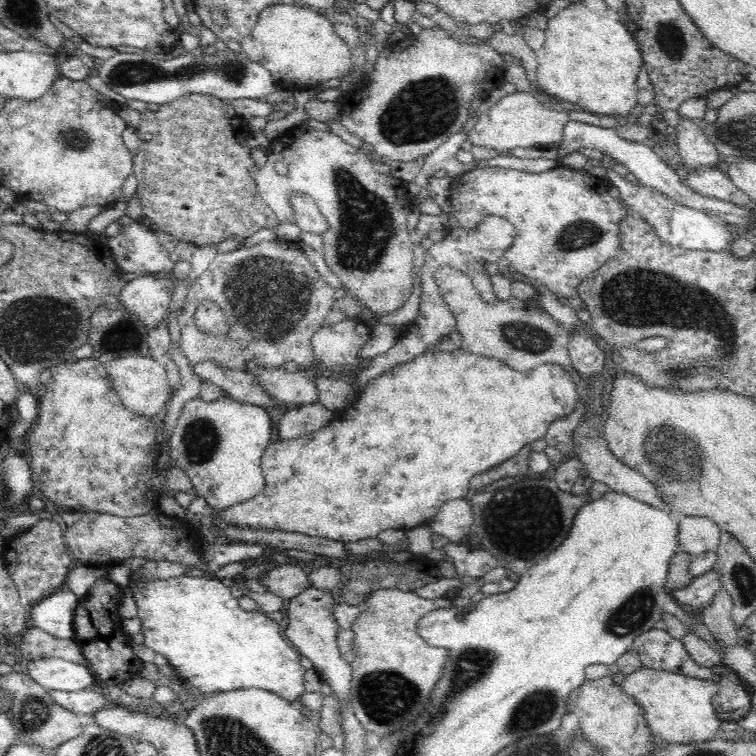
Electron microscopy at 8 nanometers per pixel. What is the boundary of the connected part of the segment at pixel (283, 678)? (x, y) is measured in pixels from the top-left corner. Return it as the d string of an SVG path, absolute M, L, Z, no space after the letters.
M185 575L168 580L129 582L127 588L132 591L138 607L137 617L142 622L144 644L170 661L186 688L199 688L205 696L239 688L261 688L276 693L290 703L296 703L310 719L312 710L296 701L298 696L306 692L302 685L306 669L300 663L299 652L286 643L287 639L282 638L280 625L276 621L258 609L246 612L240 608L239 599L232 597L230 588L220 580Z

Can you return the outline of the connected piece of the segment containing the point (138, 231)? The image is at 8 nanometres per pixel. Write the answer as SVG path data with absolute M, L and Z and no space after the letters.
M134 221L120 229L120 233L114 237L107 237L105 242L108 249L114 253L114 261L118 270L122 273L134 272L139 277L142 275L153 275L161 272L173 272L174 263L168 257L169 250L164 247L156 232L148 229L146 225Z

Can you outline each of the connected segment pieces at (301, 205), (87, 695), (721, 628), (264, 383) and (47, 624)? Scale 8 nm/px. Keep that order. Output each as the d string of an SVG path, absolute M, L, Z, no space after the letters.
M296 192L290 196L290 205L295 212L295 223L301 232L324 234L328 230L328 221L320 213L316 201L303 192Z
M59 690L47 691L56 704L79 714L92 715L99 709L110 707L112 704L98 690L66 692Z
M721 587L712 602L701 610L704 625L724 647L734 646L742 639L741 631L732 618L732 606L732 596Z
M254 361L245 362L248 366L246 371L254 375L253 379L257 382L272 398L279 404L295 404L296 406L316 403L318 389L315 385L314 377L302 369L297 372L287 372L284 367L258 366Z
M67 588L42 598L38 604L29 608L29 624L61 639L75 637L73 616L79 598Z

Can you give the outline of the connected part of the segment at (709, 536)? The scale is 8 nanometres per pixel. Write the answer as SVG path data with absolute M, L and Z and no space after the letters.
M685 516L678 524L678 546L690 556L716 551L721 543L721 529L712 519Z

